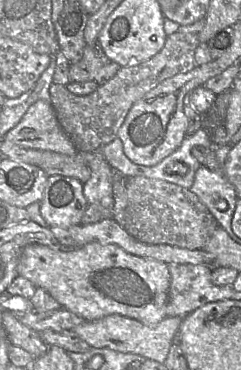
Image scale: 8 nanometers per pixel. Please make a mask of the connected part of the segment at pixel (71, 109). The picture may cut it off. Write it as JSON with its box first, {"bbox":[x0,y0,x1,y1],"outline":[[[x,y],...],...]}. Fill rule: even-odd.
{"bbox":[49,31,200,152],"outline":[[[179,31],[167,36],[164,47],[152,58],[133,66],[121,67],[116,75],[106,83],[99,85],[91,94],[78,96],[67,90],[66,86],[52,82],[49,89],[50,102],[59,124],[70,138],[78,152],[93,152],[110,143],[117,137],[131,107],[158,84],[178,74],[184,74],[195,68],[195,50],[200,44],[198,34]]]}

